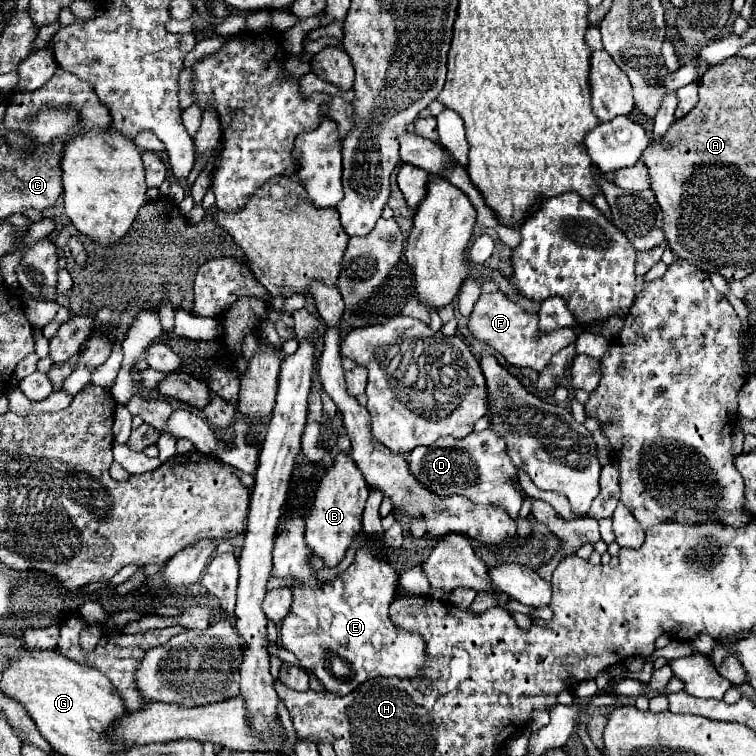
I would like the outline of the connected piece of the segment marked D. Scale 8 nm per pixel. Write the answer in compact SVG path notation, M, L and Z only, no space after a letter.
M492 430L472 432L462 440L440 438L430 446L418 446L408 454L408 464L412 476L430 492L438 496L460 494L474 504L494 504L502 506L510 518L518 518L522 506L522 494L518 490L518 470L508 460L506 444Z

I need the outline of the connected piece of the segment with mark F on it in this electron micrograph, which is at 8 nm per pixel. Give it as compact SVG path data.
M494 282L482 284L482 294L478 302L474 304L474 312L470 314L468 328L474 338L480 342L488 342L498 354L502 354L510 364L518 368L532 368L536 372L542 372L554 354L558 354L568 344L576 342L576 332L572 328L560 328L550 334L538 332L534 326L530 326L530 314L510 302Z

